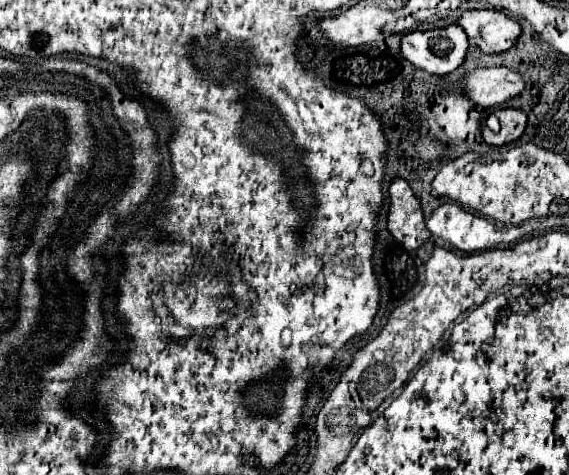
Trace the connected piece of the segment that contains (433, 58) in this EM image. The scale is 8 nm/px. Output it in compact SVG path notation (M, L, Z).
M460 25L412 31L400 39L400 53L418 69L434 75L446 75L462 65L466 49L468 39Z

